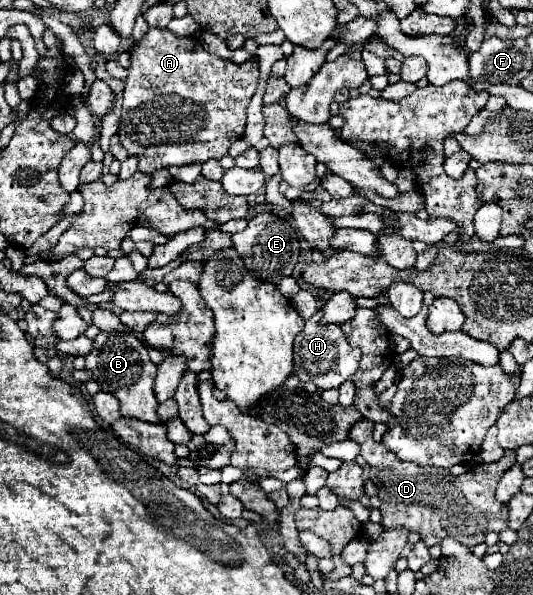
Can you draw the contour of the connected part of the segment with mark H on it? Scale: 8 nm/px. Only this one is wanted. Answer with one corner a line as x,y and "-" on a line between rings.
313,315
309,321
305,321
303,331
295,337
295,347
293,347
295,375
303,383
313,381
319,389
333,389
333,387
339,387
343,381
347,381
359,367
359,359
361,359
359,349
353,349
349,345
341,327
319,325
319,315

